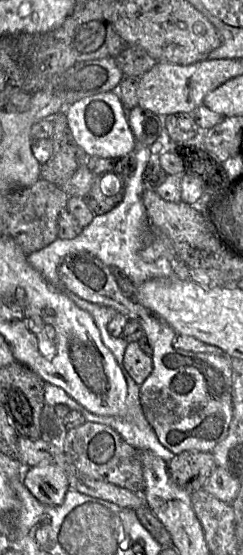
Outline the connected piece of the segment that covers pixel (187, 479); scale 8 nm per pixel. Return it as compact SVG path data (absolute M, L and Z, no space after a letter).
M183 451L167 463L171 480L189 493L201 489L216 466L213 453L201 451Z

